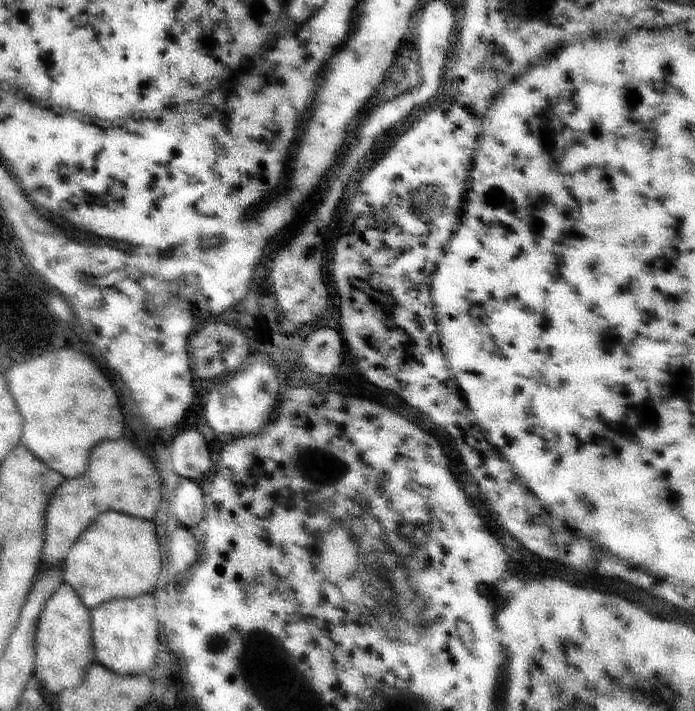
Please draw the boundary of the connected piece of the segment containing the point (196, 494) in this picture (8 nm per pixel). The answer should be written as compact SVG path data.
M182 480L174 494L174 516L184 526L196 526L202 520L204 512L204 494L192 480Z

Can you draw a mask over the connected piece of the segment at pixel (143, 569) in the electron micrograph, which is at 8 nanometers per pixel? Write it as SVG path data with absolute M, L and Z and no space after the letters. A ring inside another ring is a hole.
M108 511L97 516L78 537L63 562L62 580L71 586L87 609L114 599L153 594L165 560L164 538L154 530L155 521Z

